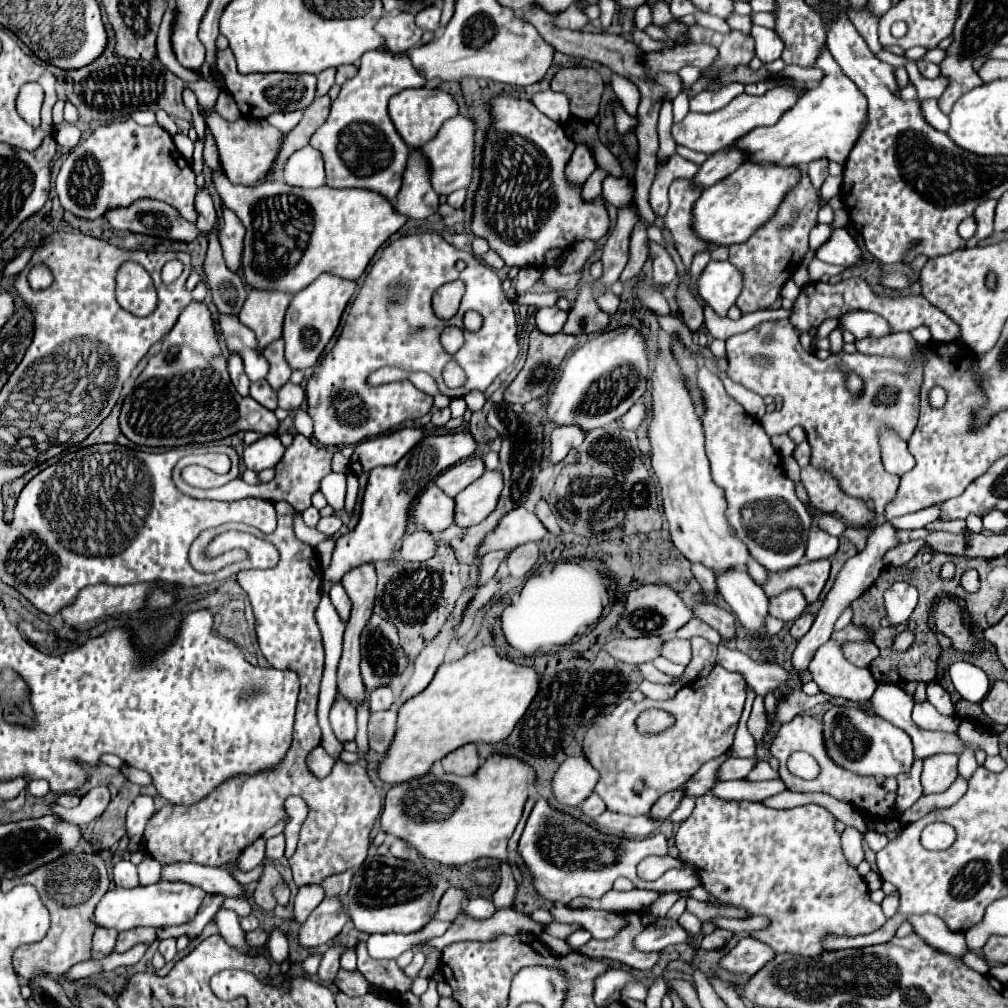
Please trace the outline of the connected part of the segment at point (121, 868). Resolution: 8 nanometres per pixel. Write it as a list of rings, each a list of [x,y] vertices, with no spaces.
[[[122,860],[114,866],[114,882],[120,888],[134,888],[138,886],[138,870],[130,860]]]

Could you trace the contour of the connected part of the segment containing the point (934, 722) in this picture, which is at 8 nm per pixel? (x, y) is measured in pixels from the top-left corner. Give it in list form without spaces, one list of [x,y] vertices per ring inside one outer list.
[[[918,702],[912,710],[912,720],[916,726],[926,730],[944,730],[944,732],[956,732],[960,718],[958,716],[942,716],[932,704]]]

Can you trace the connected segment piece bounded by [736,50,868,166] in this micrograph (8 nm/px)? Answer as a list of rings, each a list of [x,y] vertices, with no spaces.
[[[826,50],[816,64],[822,72],[824,78],[818,82],[818,86],[814,86],[812,90],[808,90],[804,94],[804,98],[800,98],[798,106],[794,106],[794,110],[788,110],[774,126],[768,128],[756,128],[750,134],[742,136],[736,146],[748,152],[748,158],[752,162],[774,162],[774,164],[784,164],[784,166],[806,166],[814,160],[826,158],[830,162],[838,162],[844,164],[846,156],[850,154],[850,150],[854,148],[854,142],[860,138],[860,134],[866,130],[868,126],[868,102],[866,96],[858,90],[858,86],[846,78],[846,74],[842,72],[842,68],[834,62],[834,58],[830,58],[830,52]]]

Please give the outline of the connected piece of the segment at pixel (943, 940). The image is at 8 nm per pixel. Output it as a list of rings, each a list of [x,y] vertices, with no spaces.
[[[922,914],[908,918],[908,922],[916,928],[916,932],[930,944],[932,948],[946,952],[958,960],[964,958],[968,952],[968,946],[964,942],[964,934],[954,934],[938,916],[934,914]]]

